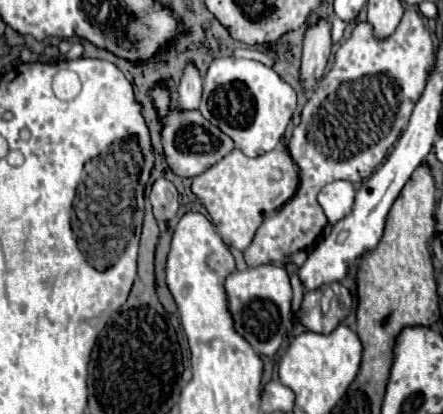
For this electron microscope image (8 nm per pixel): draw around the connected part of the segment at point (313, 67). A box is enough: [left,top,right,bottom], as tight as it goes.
[302,18,330,92]

